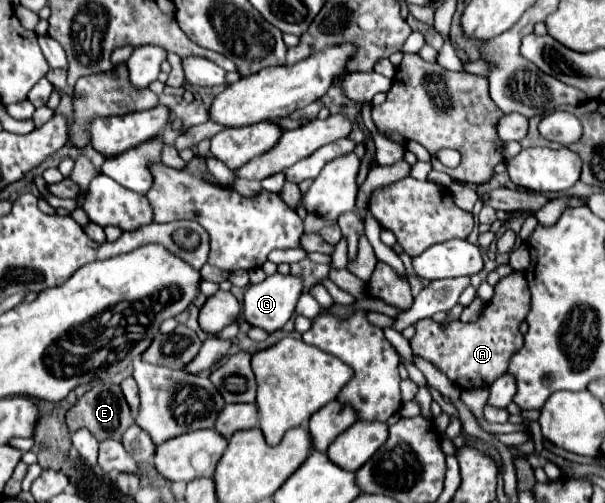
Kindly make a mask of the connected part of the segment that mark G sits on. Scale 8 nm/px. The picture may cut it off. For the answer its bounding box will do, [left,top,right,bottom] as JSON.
[242,274,304,332]

